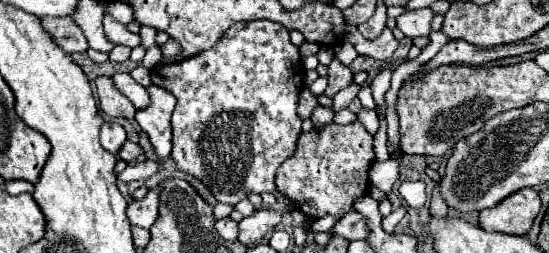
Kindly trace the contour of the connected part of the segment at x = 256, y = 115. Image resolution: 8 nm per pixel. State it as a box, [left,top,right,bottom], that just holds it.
[151,21,305,205]

